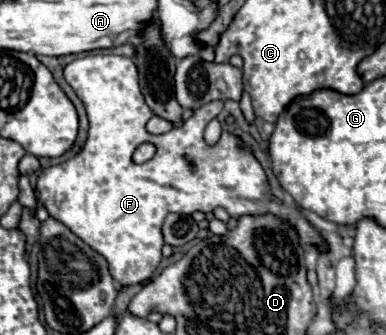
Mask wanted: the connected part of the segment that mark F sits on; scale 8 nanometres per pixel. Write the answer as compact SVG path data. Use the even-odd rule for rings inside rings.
M88 54L72 60L64 68L64 78L88 112L88 140L74 158L40 172L36 184L38 200L52 218L64 222L108 260L110 274L116 282L142 284L152 278L162 260L162 222L168 212L212 212L220 206L234 218L272 214L296 228L298 244L304 252L310 246L330 252L328 240L308 222L302 208L292 210L268 194L264 168L236 134L224 130L214 146L204 142L204 128L220 114L222 100L212 100L196 108L182 128L166 134L150 134L146 122L152 118L152 110L140 92L132 58ZM140 142L154 142L158 152L152 160L134 164L132 150Z

